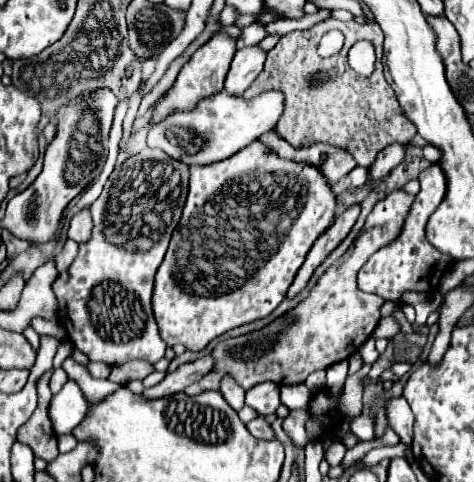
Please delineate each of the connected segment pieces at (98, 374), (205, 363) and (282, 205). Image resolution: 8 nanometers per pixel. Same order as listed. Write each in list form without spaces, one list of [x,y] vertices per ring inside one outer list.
[[[90,362],[87,365],[87,369],[90,374],[97,379],[107,379],[111,372],[111,367],[109,365],[100,362]]]
[[[206,355],[206,357],[200,357],[192,363],[186,363],[186,365],[180,365],[176,371],[168,373],[156,387],[150,387],[150,389],[144,389],[144,397],[146,399],[160,399],[160,397],[168,397],[168,395],[174,395],[178,391],[184,391],[188,385],[196,383],[200,377],[204,377],[208,371],[212,369],[212,357]]]
[[[254,141],[254,145],[226,161],[190,167],[190,193],[184,213],[154,281],[152,307],[160,337],[170,347],[182,343],[190,351],[202,351],[214,337],[270,315],[284,301],[314,239],[334,221],[334,207],[336,197],[318,169],[282,161],[266,151],[260,141]]]

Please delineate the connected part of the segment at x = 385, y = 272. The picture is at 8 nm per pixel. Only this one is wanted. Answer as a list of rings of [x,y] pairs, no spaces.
[[[426,169],[420,173],[418,181],[422,183],[420,193],[414,197],[414,203],[406,215],[402,233],[388,243],[386,247],[378,249],[360,269],[358,273],[358,287],[366,293],[376,293],[380,297],[384,297],[386,301],[396,301],[400,299],[400,293],[406,289],[412,291],[430,291],[438,285],[438,275],[440,275],[440,267],[444,263],[452,263],[450,257],[438,253],[424,237],[424,227],[428,217],[434,213],[434,209],[440,205],[442,197],[444,197],[444,189],[446,189],[446,181],[444,181],[444,173],[442,169]]]

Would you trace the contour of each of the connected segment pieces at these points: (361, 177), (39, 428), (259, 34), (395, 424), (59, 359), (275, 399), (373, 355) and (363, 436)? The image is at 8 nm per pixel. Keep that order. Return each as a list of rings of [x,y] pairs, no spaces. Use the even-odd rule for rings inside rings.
[[[358,167],[358,169],[352,169],[348,173],[348,179],[350,179],[350,185],[356,189],[356,187],[362,187],[364,183],[368,183],[368,169],[366,167]]]
[[[46,371],[36,387],[38,387],[38,407],[32,413],[32,417],[18,429],[18,441],[26,443],[36,457],[44,459],[44,461],[54,461],[58,457],[58,447],[56,447],[56,435],[48,417],[48,403],[50,403],[50,381],[52,371]]]
[[[252,23],[252,25],[248,25],[248,27],[242,29],[240,37],[236,39],[236,47],[238,47],[238,49],[244,49],[244,47],[250,47],[250,45],[256,45],[256,43],[262,41],[264,37],[266,37],[264,27],[258,25],[258,23]]]
[[[394,397],[386,401],[386,419],[388,419],[388,425],[400,435],[400,441],[410,445],[414,415],[404,397]]]
[[[65,342],[64,344],[60,344],[58,351],[53,359],[53,368],[61,367],[63,361],[66,357],[71,356],[73,351],[73,346],[70,342]]]
[[[272,381],[258,383],[246,391],[246,405],[254,407],[258,415],[270,415],[281,405],[280,385],[274,385]]]
[[[368,338],[368,340],[360,347],[359,353],[364,363],[372,364],[379,357],[379,353],[375,347],[375,339]]]
[[[360,415],[352,423],[352,433],[356,435],[358,441],[370,441],[370,439],[374,439],[374,419]]]

